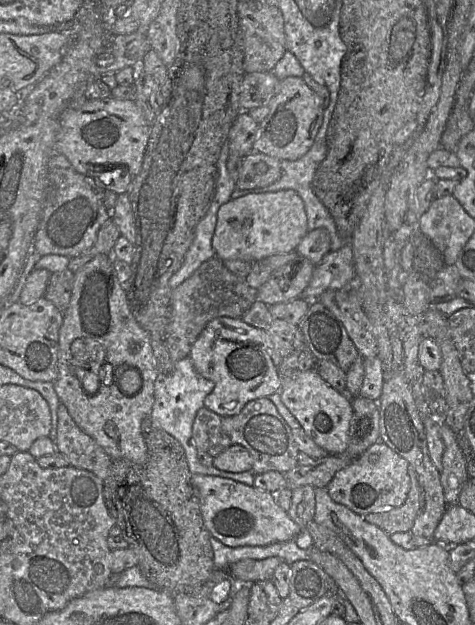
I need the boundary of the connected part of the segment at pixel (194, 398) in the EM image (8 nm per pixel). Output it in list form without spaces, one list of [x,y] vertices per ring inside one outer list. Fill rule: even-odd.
[[[190,357],[174,363],[173,371],[169,374],[158,373],[154,382],[154,404],[149,419],[153,427],[159,428],[173,436],[183,447],[188,467],[192,475],[219,476],[237,482],[254,486],[255,475],[251,471],[233,473],[225,472],[214,466],[202,465],[197,457],[198,450],[192,444],[192,426],[199,409],[204,406],[204,399],[212,392],[214,383],[201,376],[194,368]]]

